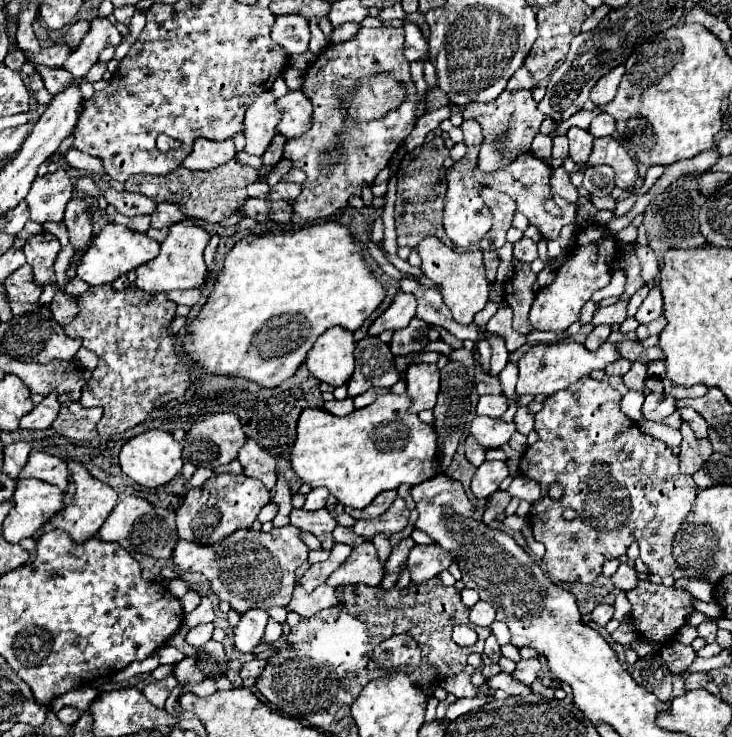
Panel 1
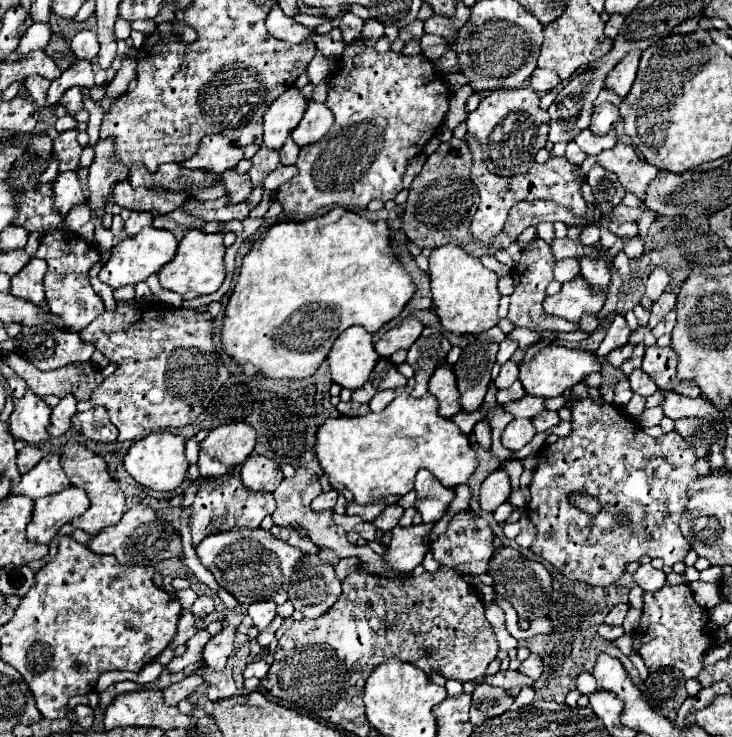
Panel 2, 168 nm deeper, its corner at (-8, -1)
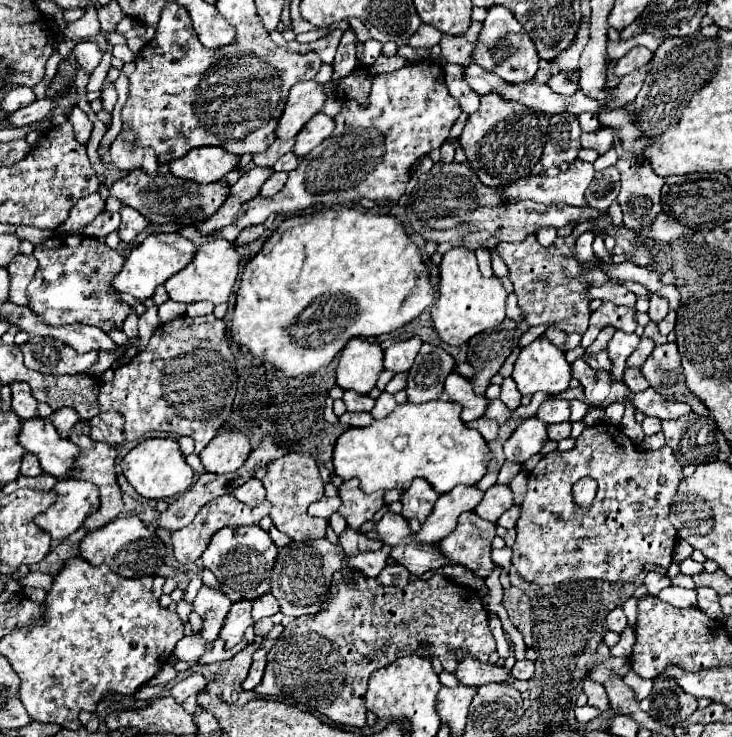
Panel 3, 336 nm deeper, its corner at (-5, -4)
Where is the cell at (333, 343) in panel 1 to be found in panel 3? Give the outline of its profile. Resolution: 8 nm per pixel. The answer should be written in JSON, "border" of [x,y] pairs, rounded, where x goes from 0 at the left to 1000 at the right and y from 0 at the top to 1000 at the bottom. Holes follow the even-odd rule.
{"border":[[[477,460],[466,474],[460,495],[460,522],[482,528],[493,536],[512,525],[515,509],[523,501],[523,474],[501,460]]]}

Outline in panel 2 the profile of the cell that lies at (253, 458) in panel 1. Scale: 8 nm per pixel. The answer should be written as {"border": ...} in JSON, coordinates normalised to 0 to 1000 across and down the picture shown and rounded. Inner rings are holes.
{"border":[[[344,616],[328,640],[331,657],[344,665],[344,668],[374,668],[380,662],[380,657],[385,654],[385,640],[383,632],[377,627],[372,627],[369,621]]]}

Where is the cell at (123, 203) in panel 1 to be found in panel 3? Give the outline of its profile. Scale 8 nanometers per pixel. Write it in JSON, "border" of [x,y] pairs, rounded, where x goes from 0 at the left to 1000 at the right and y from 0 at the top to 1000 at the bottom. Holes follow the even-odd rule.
{"border":[[[190,229],[179,232],[168,243],[157,246],[157,251],[149,259],[168,278],[187,284],[206,303],[269,303],[275,297],[286,297],[313,265],[313,256],[305,248],[272,251],[266,246],[245,243],[236,237],[228,237],[228,240],[214,237],[212,243],[206,243],[204,237],[198,237]]]}

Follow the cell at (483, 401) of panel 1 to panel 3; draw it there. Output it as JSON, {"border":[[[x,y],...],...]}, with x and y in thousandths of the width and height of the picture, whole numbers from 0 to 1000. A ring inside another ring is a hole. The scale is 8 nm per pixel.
{"border":[[[750,539],[745,541],[731,566],[736,571],[747,571],[747,574],[766,574],[766,571],[777,571],[777,547],[772,541],[761,541],[761,539]]]}

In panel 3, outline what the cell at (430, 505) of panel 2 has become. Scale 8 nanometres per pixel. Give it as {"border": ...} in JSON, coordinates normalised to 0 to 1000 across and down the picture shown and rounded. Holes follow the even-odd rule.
{"border":[[[567,650],[548,677],[551,701],[553,704],[570,701],[578,710],[583,704],[583,699],[589,696],[597,677],[600,677],[600,669],[581,650]]]}

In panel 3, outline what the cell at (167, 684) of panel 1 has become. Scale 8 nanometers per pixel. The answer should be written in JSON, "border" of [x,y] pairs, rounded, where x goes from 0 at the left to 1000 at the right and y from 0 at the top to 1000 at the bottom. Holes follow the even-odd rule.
{"border":[[[266,913],[266,916],[261,916],[261,919],[250,921],[250,924],[245,924],[245,927],[234,935],[234,943],[239,946],[242,954],[250,954],[258,943],[269,943],[269,940],[275,940],[275,938],[280,935],[280,929],[283,929],[280,919],[272,916],[272,913]]]}

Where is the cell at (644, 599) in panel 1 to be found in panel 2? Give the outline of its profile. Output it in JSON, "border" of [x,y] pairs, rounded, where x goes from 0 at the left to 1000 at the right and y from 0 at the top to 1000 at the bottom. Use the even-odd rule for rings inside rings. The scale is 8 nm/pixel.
{"border":[[[921,792],[921,798],[907,795],[899,803],[880,803],[877,841],[869,852],[874,863],[874,890],[888,912],[915,904],[932,909],[937,920],[951,920],[956,915],[962,887],[978,874],[973,860],[962,858],[967,847],[967,830],[956,825],[940,798],[940,792]]]}

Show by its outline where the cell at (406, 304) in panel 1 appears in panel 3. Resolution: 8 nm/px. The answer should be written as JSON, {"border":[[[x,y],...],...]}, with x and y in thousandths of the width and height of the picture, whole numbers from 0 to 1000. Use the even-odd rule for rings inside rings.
{"border":[[[570,455],[542,463],[540,468],[531,468],[523,479],[526,479],[526,501],[548,506],[548,503],[559,503],[564,495],[564,487],[575,471],[575,460]]]}

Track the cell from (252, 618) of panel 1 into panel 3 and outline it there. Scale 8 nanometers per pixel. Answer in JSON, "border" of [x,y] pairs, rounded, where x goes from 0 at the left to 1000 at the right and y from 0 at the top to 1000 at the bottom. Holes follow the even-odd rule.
{"border":[[[365,805],[359,810],[354,810],[351,815],[346,815],[346,843],[357,843],[357,840],[367,840],[381,829],[378,813]]]}

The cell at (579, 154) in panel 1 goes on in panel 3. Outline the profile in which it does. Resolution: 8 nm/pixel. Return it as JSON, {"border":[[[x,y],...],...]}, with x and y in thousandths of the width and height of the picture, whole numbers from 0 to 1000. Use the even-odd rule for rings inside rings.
{"border":[[[816,175],[810,180],[794,180],[794,197],[799,202],[810,202],[816,205],[818,210],[827,210],[837,197],[840,197],[840,189],[837,189],[837,175]]]}

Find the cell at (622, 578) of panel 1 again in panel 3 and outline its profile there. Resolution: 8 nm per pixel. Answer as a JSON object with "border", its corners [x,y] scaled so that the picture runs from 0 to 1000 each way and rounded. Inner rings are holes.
{"border":[[[887,775],[881,780],[881,791],[878,791],[887,802],[887,807],[898,807],[903,799],[914,796],[917,794],[917,786],[911,780],[903,780],[903,777],[895,777],[895,775]]]}

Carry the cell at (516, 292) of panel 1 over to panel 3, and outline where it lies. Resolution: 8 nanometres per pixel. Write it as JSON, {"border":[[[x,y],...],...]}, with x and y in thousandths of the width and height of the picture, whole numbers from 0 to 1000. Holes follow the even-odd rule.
{"border":[[[791,303],[780,319],[761,322],[753,335],[739,335],[731,319],[723,319],[712,330],[684,330],[676,335],[682,349],[695,362],[695,379],[701,384],[709,419],[714,422],[714,436],[720,436],[723,441],[750,441],[772,452],[794,452],[794,455],[802,449],[805,427],[807,427],[805,422],[807,406],[799,400],[802,387],[788,384],[788,381],[775,381],[764,357],[766,346],[783,346],[786,324],[799,313],[805,313],[805,305]]]}

